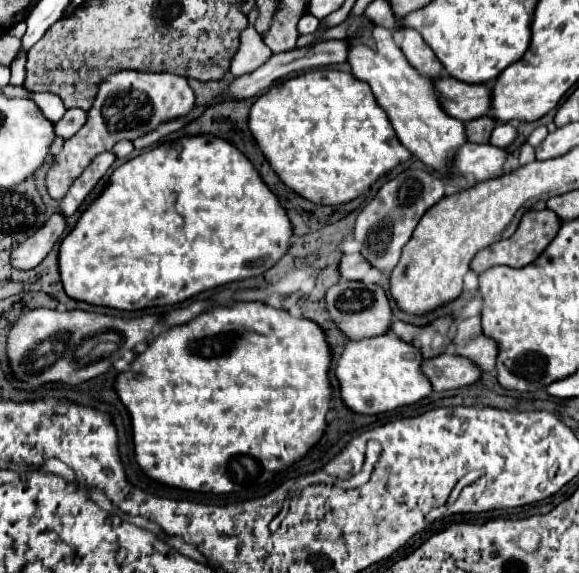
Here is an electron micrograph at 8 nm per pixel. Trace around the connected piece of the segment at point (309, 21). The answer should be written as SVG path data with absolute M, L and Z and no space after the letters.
M302 16L298 22L298 32L300 34L312 34L318 28L318 18L316 16Z

